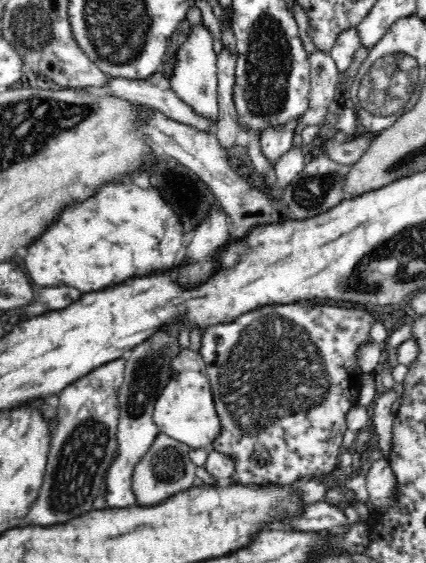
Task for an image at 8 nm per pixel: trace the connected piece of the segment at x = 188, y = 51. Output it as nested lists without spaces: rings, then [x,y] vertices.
[[[203,22],[192,25],[187,39],[181,43],[176,52],[174,66],[168,79],[171,84],[170,89],[179,99],[189,104],[195,113],[213,120],[212,133],[215,133],[218,117],[218,69],[217,55],[213,52],[213,41],[215,41],[215,34]]]

